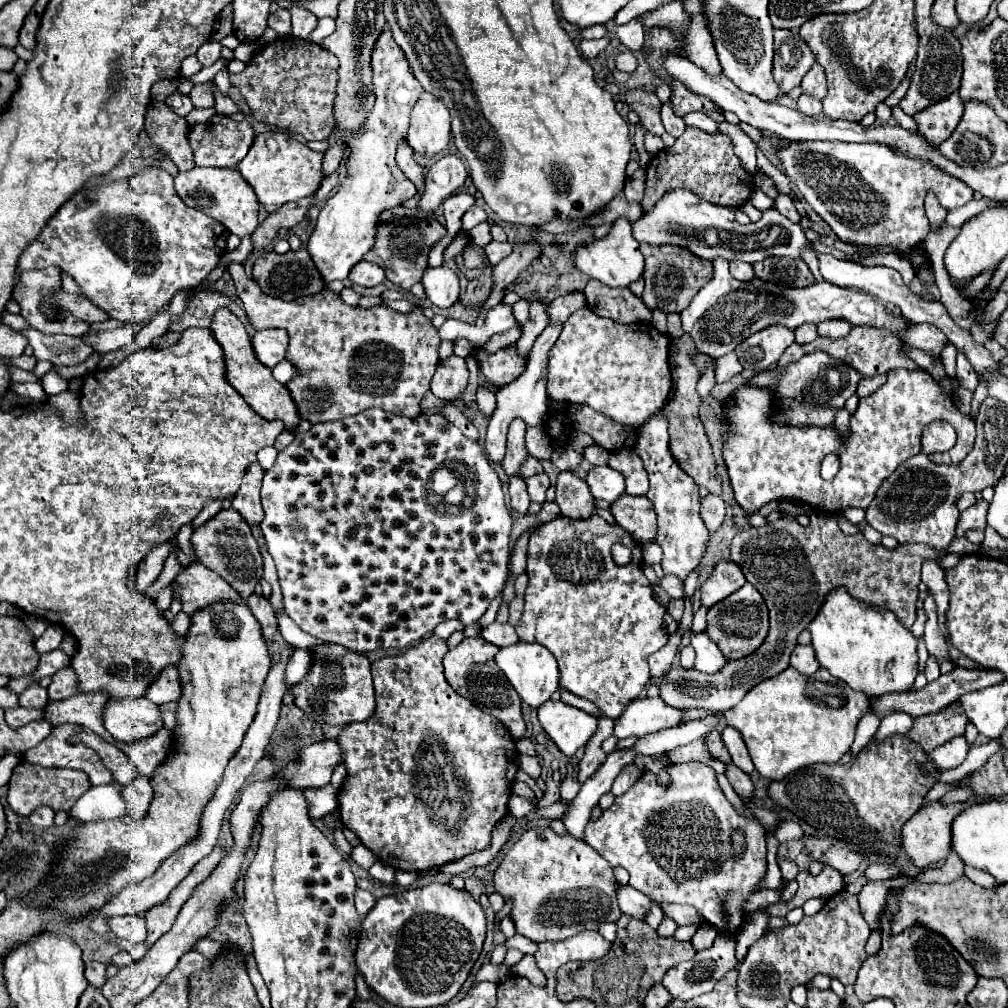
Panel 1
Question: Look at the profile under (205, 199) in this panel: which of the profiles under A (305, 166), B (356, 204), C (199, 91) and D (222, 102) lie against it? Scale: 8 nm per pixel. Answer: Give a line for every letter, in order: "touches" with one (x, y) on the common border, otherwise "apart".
A: touches (249, 186)
B: apart
C: apart
D: apart

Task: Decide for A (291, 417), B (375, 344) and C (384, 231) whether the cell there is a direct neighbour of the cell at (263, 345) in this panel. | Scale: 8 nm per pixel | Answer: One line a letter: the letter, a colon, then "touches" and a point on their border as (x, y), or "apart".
A: touches (257, 355)
B: touches (279, 328)
C: apart

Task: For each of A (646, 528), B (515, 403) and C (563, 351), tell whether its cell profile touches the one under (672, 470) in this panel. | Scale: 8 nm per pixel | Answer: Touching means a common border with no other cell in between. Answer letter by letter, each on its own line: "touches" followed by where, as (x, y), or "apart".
A: touches (656, 515)
B: apart
C: touches (652, 416)

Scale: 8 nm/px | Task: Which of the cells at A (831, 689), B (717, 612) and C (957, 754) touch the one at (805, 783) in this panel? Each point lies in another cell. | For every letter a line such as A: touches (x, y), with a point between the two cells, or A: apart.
A: touches (783, 778)
B: apart
C: touches (934, 762)

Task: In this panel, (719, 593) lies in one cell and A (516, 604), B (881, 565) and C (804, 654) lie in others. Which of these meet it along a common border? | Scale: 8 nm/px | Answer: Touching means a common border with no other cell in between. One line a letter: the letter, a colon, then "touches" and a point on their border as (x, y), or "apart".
A: apart
B: touches (740, 567)
C: apart

